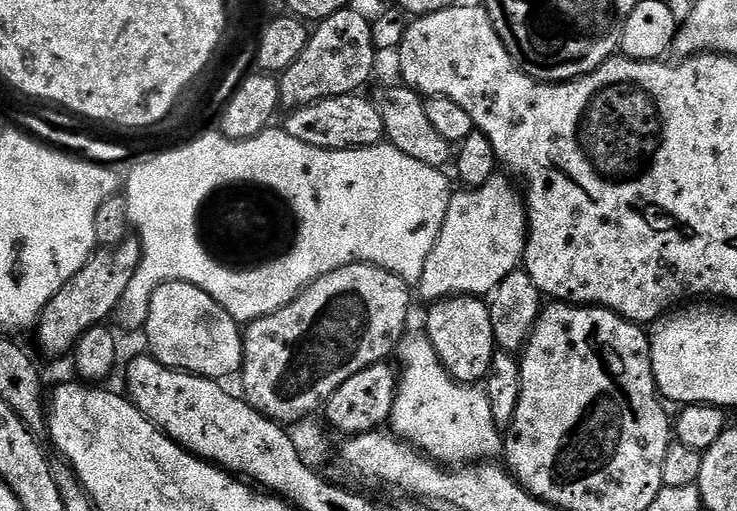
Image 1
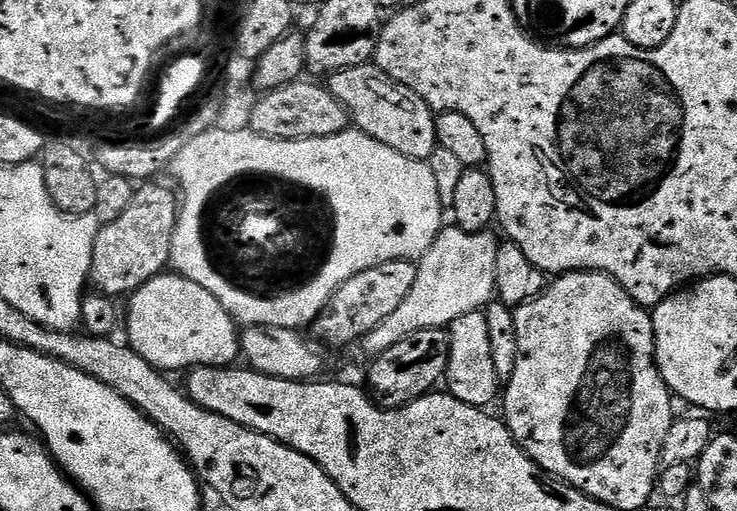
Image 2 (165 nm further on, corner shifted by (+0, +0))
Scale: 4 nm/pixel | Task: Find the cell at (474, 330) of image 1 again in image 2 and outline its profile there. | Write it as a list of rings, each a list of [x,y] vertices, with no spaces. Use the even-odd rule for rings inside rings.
[[[483,311],[462,314],[462,318],[454,318],[454,322],[449,324],[447,329],[450,338],[450,358],[448,359],[448,371],[446,373],[447,395],[458,398],[466,406],[487,409],[488,404],[497,403],[502,392],[502,381],[494,370],[494,354],[490,350],[490,328],[486,322]]]

